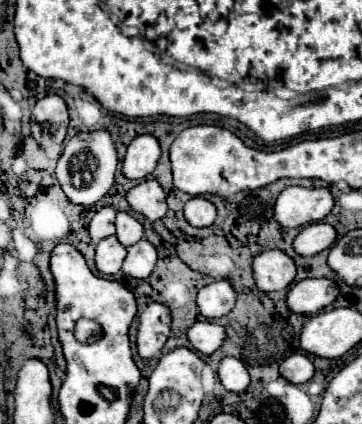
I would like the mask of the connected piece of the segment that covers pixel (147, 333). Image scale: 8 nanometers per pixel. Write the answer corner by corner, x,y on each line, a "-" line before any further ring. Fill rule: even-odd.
151,303
139,317
137,351
143,359
155,357
171,333
171,309
163,303

